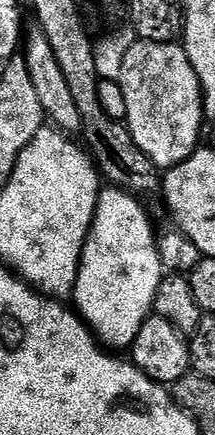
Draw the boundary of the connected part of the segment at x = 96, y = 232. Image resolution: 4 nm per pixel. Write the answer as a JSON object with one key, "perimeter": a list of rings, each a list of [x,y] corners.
{"perimeter":[[[101,189],[92,227],[84,241],[84,250],[80,253],[76,286],[72,289],[76,313],[105,347],[116,352],[124,352],[131,347],[134,336],[138,336],[138,328],[142,328],[145,318],[153,313],[156,289],[162,277],[162,267],[156,257],[158,234],[157,231],[152,231],[152,222],[148,219],[147,212],[140,207],[140,202],[137,195],[128,194],[125,190]]]}

